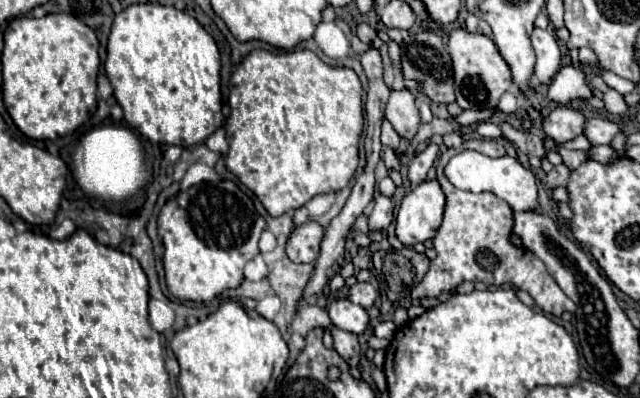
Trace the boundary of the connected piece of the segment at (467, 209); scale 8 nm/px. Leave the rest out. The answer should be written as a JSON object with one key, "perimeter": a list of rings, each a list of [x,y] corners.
{"perimeter":[[[467,140],[459,148],[449,148],[441,154],[435,168],[437,168],[437,180],[441,182],[441,188],[447,196],[447,204],[445,204],[443,224],[441,224],[437,236],[433,238],[437,258],[431,262],[431,268],[429,268],[427,276],[423,278],[423,282],[413,288],[411,296],[413,298],[423,298],[423,296],[437,298],[439,294],[449,292],[451,288],[457,288],[465,280],[483,282],[487,286],[511,284],[519,290],[529,292],[531,298],[535,300],[535,304],[547,314],[561,316],[567,310],[575,312],[575,302],[563,294],[563,290],[557,286],[557,282],[547,272],[545,264],[531,250],[519,248],[509,240],[511,230],[513,230],[511,206],[505,200],[497,198],[493,192],[481,192],[481,194],[461,192],[461,190],[453,188],[453,184],[449,184],[449,180],[445,178],[443,168],[447,166],[447,162],[455,154],[459,154],[467,148],[479,150],[487,156],[505,156],[507,154],[505,148],[495,140]]]}

